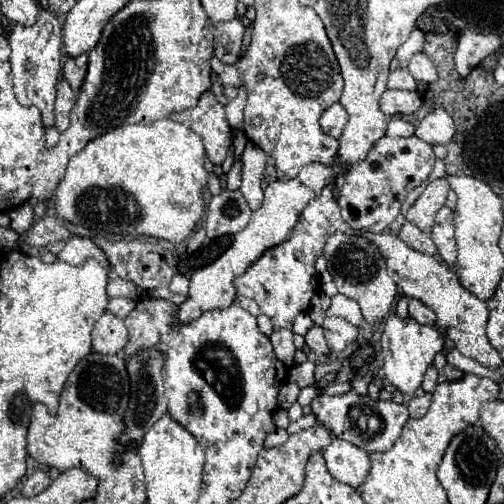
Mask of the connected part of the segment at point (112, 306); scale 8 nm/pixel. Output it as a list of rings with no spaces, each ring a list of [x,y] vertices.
[[[110,298],[108,300],[108,312],[112,312],[118,318],[126,318],[134,310],[136,302],[132,298]]]

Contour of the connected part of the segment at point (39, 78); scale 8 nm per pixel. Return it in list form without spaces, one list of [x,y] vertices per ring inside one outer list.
[[[42,10],[32,26],[16,24],[8,36],[12,54],[10,66],[14,76],[14,94],[22,106],[34,106],[42,112],[42,122],[46,128],[54,126],[54,100],[56,84],[62,72],[62,20],[52,12]]]

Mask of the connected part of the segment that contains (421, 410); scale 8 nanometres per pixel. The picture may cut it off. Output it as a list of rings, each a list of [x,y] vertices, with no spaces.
[[[424,394],[424,396],[412,396],[410,402],[408,402],[408,410],[410,410],[410,416],[412,418],[420,418],[428,412],[430,408],[430,402],[432,402],[432,394]]]

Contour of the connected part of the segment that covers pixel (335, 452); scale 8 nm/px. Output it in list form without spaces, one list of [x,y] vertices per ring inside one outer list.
[[[334,438],[324,450],[324,460],[332,478],[352,488],[362,486],[370,472],[370,456],[362,448],[340,438]]]

